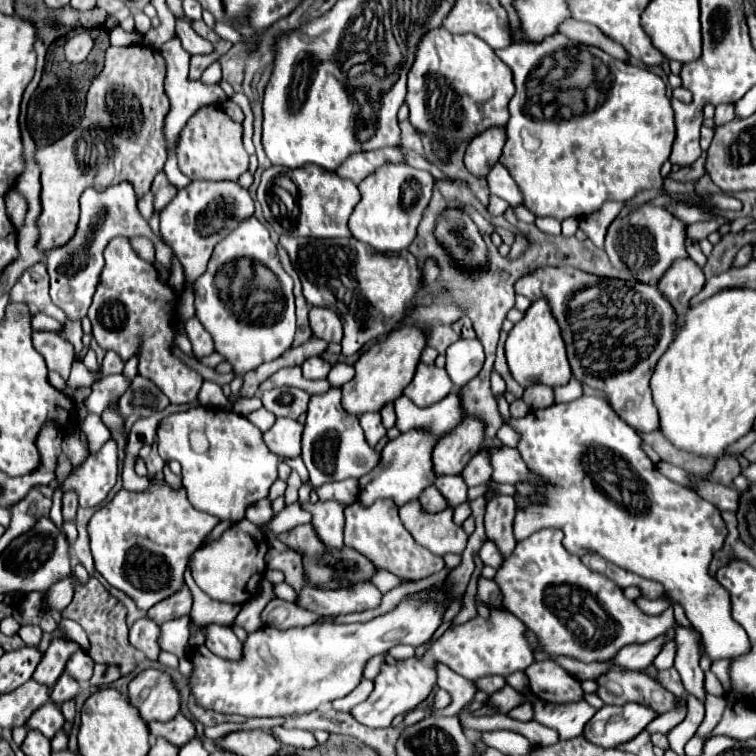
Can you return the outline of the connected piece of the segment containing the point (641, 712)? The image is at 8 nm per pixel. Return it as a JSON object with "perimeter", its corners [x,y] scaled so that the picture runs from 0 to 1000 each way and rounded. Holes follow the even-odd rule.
{"perimeter":[[[828,930],[823,935],[802,933],[775,959],[772,975],[786,985],[817,988],[839,978],[844,970],[849,970],[857,962],[860,951],[868,951],[868,948],[870,943],[862,940],[862,935],[847,933],[847,930]],[[794,956],[799,962],[799,970],[786,967]]]}

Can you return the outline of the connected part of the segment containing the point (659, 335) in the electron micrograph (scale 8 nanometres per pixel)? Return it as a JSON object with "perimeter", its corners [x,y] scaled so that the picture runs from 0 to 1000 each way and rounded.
{"perimeter":[[[717,353],[701,364],[693,364],[683,374],[683,388],[698,393],[701,398],[722,393],[735,425],[741,427],[743,446],[751,464],[751,478],[757,483],[757,493],[767,507],[775,507],[791,517],[799,517],[807,536],[841,573],[862,573],[873,567],[870,544],[862,533],[860,520],[860,499],[870,475],[878,470],[884,456],[892,448],[892,406],[870,388],[865,377],[852,377],[844,372],[810,372],[799,366],[788,366],[772,361],[759,353]]]}

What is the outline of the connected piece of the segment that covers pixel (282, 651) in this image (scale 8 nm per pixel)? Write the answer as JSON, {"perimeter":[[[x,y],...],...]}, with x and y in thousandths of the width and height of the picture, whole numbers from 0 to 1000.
{"perimeter":[[[593,774],[577,776],[566,784],[566,795],[548,795],[548,792],[534,792],[529,795],[519,811],[495,816],[487,824],[440,825],[415,824],[407,829],[386,829],[378,835],[360,832],[360,829],[347,829],[336,837],[328,840],[323,851],[323,872],[317,874],[299,874],[288,866],[283,866],[275,856],[262,856],[254,864],[254,877],[257,877],[257,890],[251,898],[262,898],[259,906],[254,906],[254,919],[259,919],[262,930],[270,938],[280,938],[288,943],[312,943],[320,948],[378,948],[378,946],[392,946],[392,943],[410,943],[421,938],[426,930],[437,930],[447,922],[460,919],[468,909],[474,909],[479,898],[481,880],[489,869],[511,864],[521,853],[566,853],[574,835],[585,827],[585,816],[590,811],[593,795],[598,792],[598,782]]]}

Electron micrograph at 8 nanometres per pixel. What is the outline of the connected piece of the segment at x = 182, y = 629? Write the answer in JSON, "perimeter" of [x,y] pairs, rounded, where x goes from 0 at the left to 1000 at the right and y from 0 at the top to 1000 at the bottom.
{"perimeter":[[[241,815],[218,823],[212,828],[214,843],[212,843],[212,853],[214,861],[228,861],[233,866],[243,866],[243,856],[246,856],[251,845],[250,837],[251,815]]]}

